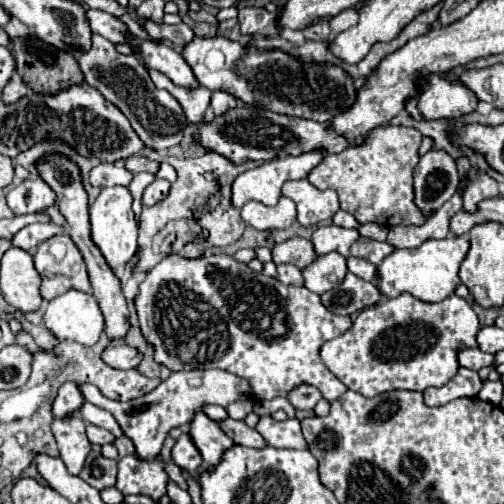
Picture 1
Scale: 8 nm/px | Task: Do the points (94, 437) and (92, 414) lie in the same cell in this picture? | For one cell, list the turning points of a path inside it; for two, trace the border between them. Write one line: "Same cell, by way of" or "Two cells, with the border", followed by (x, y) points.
Two cells, with the border (86, 423), (94, 424), (95, 426), (100, 426), (101, 428), (106, 428), (109, 432), (111, 432), (113, 436), (116, 436), (116, 438)

